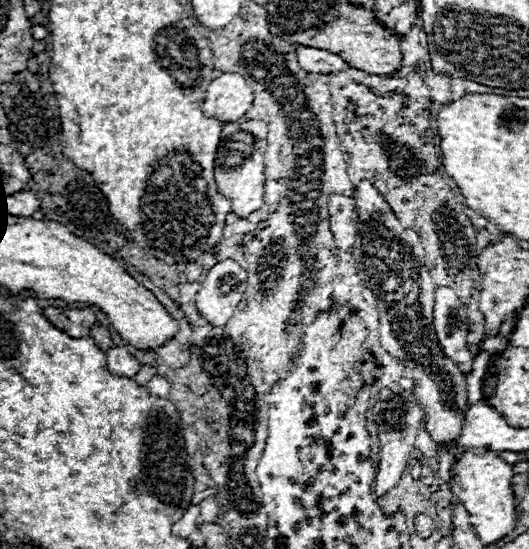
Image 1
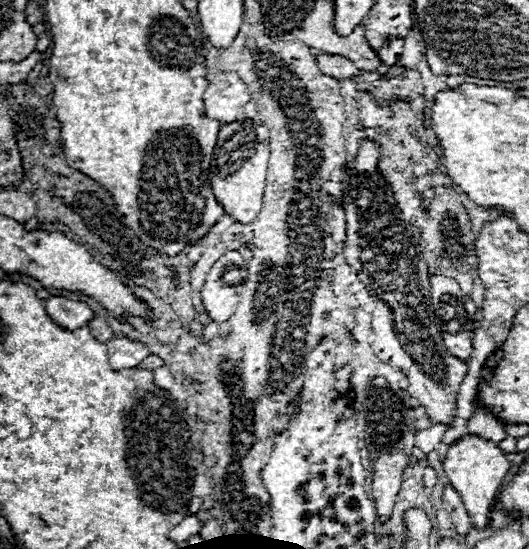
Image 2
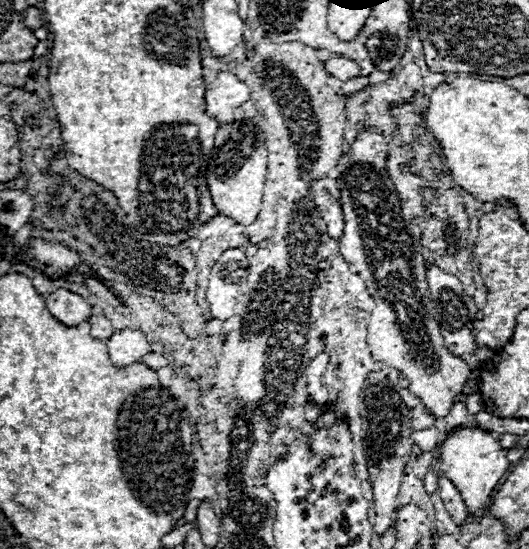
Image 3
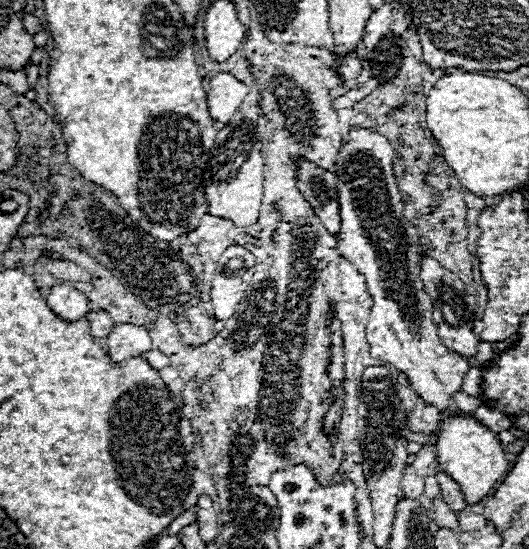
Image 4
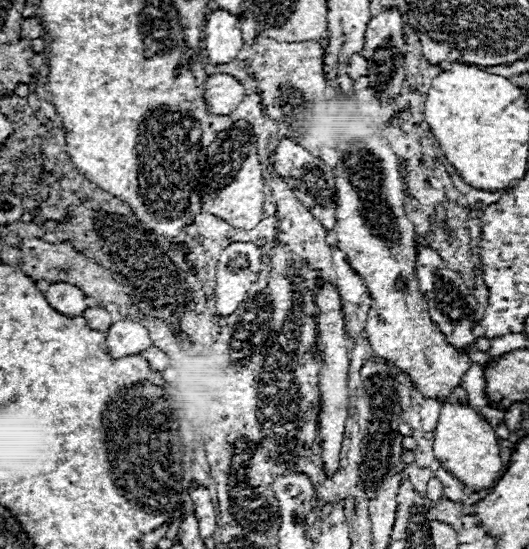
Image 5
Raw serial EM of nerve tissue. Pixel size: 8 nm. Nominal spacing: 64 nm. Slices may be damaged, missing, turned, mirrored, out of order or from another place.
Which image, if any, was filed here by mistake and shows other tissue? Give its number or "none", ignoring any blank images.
none

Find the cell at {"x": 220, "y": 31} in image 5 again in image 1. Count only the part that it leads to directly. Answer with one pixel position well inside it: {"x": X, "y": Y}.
{"x": 216, "y": 0}

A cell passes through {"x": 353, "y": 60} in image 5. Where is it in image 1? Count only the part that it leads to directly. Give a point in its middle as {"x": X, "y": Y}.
{"x": 314, "y": 60}

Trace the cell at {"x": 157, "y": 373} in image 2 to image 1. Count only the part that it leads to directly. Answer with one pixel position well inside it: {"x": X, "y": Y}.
{"x": 158, "y": 387}

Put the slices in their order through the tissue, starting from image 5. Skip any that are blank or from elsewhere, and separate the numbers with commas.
5, 4, 3, 2, 1

